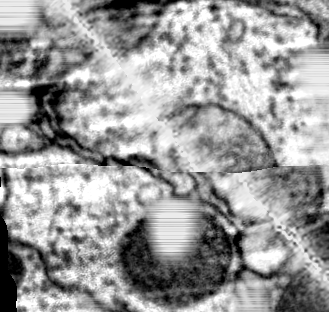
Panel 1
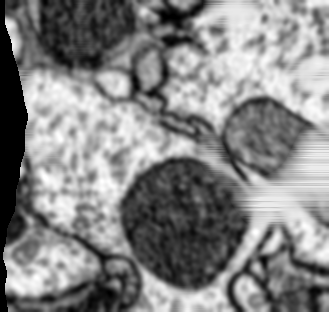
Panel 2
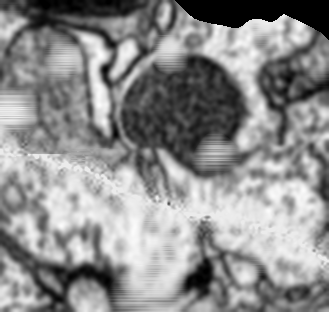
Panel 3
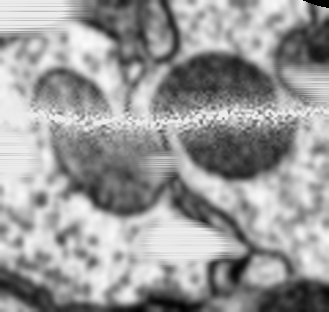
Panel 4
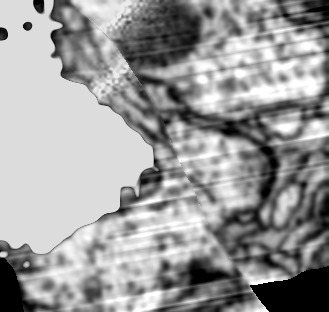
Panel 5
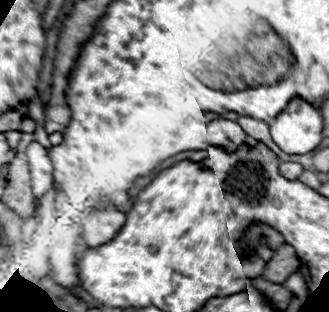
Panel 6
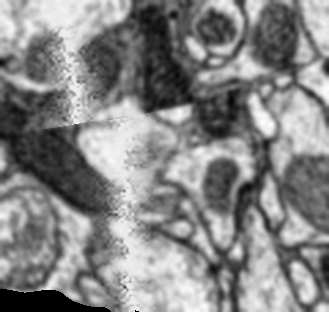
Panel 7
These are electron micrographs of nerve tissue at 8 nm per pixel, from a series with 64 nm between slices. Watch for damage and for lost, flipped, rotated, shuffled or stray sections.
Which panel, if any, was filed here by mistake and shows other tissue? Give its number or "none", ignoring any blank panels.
7

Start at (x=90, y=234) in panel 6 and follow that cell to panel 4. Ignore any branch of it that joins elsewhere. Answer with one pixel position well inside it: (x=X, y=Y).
(x=265, y=271)

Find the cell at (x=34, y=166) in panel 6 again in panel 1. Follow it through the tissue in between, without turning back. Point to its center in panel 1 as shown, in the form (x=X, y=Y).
(x=24, y=71)

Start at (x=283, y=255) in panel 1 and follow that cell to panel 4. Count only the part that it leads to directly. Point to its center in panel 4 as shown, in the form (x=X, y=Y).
(x=133, y=69)

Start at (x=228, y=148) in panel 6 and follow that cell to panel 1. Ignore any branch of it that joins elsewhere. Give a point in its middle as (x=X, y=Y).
(x=184, y=184)

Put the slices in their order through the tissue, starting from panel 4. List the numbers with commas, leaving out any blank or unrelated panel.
4, 2, 3, 1, 5, 6

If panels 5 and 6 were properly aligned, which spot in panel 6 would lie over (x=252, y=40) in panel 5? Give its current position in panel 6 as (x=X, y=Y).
(x=170, y=269)

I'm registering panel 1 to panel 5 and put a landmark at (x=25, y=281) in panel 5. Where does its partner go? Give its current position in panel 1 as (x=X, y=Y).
(x=302, y=47)

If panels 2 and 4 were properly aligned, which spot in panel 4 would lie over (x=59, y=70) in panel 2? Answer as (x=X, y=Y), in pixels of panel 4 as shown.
(x=328, y=289)

